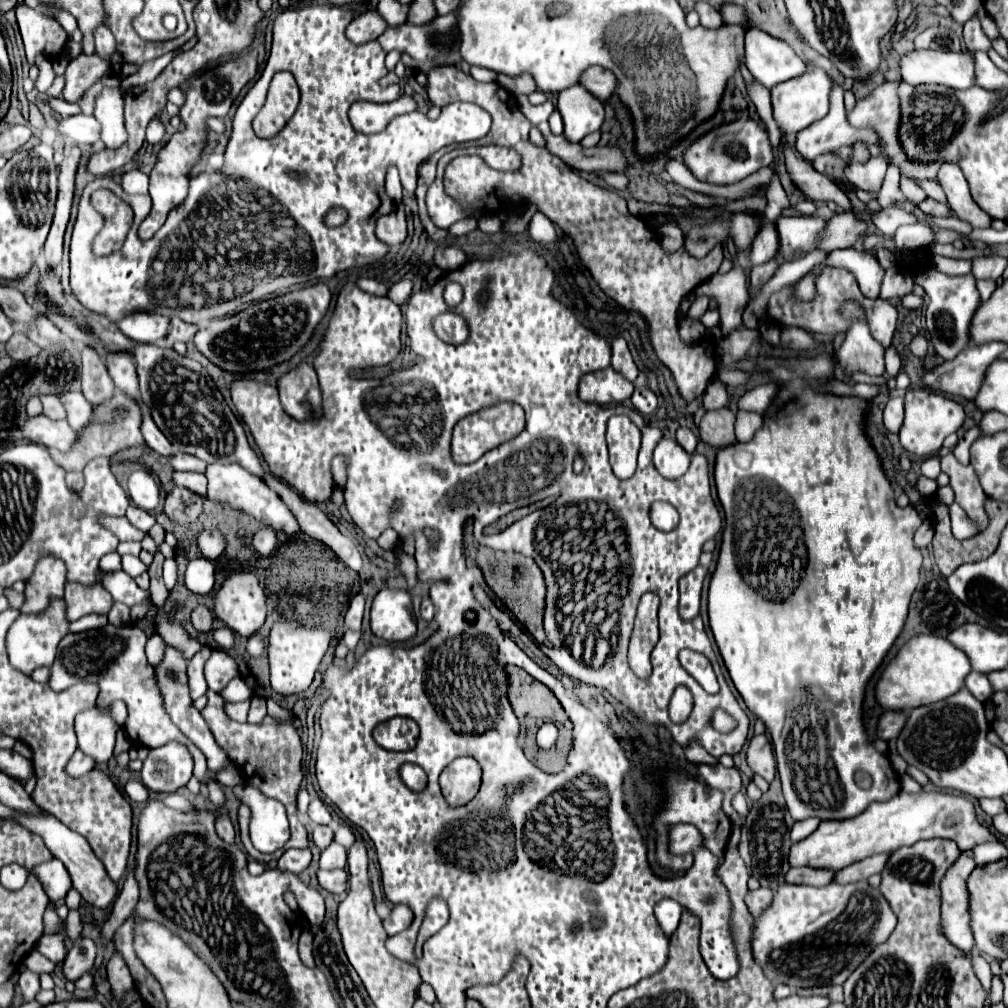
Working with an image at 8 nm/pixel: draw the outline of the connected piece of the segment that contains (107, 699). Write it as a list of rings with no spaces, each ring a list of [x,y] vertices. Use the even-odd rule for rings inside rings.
[[[106,624],[104,628],[80,632],[80,634],[66,634],[62,642],[58,644],[58,654],[52,664],[52,674],[50,674],[50,686],[60,692],[78,680],[92,680],[100,686],[100,696],[98,696],[98,706],[108,706],[112,700],[124,700],[128,706],[128,720],[124,724],[124,730],[134,742],[140,742],[148,748],[158,748],[164,742],[176,740],[190,748],[190,754],[194,756],[194,776],[198,780],[206,778],[206,756],[164,716],[162,710],[162,700],[160,692],[156,692],[156,682],[154,682],[154,667],[148,664],[146,654],[144,654],[144,644],[148,636],[138,628],[136,624],[124,624],[124,626],[114,626]]]

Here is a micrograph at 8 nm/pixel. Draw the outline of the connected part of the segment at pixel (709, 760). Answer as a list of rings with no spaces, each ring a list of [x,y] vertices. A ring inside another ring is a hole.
[[[692,744],[692,746],[686,748],[684,752],[686,752],[686,758],[688,758],[690,762],[706,762],[706,764],[711,765],[718,763],[718,758],[710,756],[710,754],[708,754],[702,746],[698,746],[698,744]]]

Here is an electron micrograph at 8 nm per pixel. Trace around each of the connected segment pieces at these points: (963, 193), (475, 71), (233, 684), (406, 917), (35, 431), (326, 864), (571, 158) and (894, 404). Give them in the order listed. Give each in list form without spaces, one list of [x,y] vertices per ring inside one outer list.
[[[942,164],[938,170],[938,182],[944,188],[948,204],[952,206],[956,216],[968,220],[974,228],[990,226],[990,216],[972,200],[970,186],[958,166]]]
[[[472,66],[470,68],[470,74],[474,80],[478,82],[496,82],[498,74],[494,70],[486,70],[486,68],[478,68],[478,66]]]
[[[237,676],[234,680],[230,680],[230,684],[222,690],[222,696],[224,700],[230,703],[237,703],[250,698],[252,689],[247,685],[246,681],[242,676]]]
[[[394,906],[390,918],[384,920],[384,928],[388,932],[388,936],[396,936],[402,930],[406,930],[412,924],[412,910],[408,906]]]
[[[46,416],[30,418],[22,426],[22,432],[28,440],[58,450],[72,450],[72,446],[78,442],[78,434],[66,424],[66,420],[56,422]]]
[[[332,842],[320,854],[320,868],[344,868],[346,866],[346,848]]]
[[[540,122],[538,130],[544,134],[548,142],[548,150],[564,158],[564,162],[580,172],[626,172],[628,170],[628,160],[620,148],[614,146],[604,146],[604,148],[582,148],[580,144],[568,142],[564,136],[556,136],[550,132],[548,122]]]
[[[894,396],[888,400],[884,408],[884,426],[888,432],[898,432],[902,420],[904,420],[904,398]]]

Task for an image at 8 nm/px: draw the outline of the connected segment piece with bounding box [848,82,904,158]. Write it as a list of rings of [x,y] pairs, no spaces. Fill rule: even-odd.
[[[886,82],[878,86],[870,96],[856,102],[856,108],[848,112],[848,120],[854,128],[872,128],[885,142],[886,153],[891,150],[891,157],[902,158],[898,144],[898,130],[900,125],[900,112],[896,100],[896,84]]]

